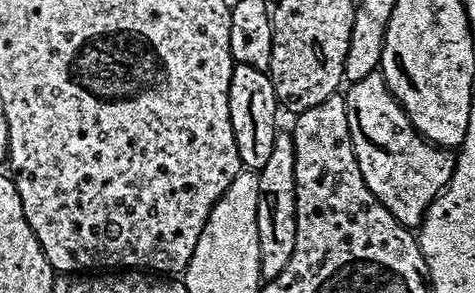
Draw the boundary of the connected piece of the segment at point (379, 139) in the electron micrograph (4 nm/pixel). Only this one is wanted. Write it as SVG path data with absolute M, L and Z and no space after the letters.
M381 72L349 82L344 96L356 163L360 163L360 175L364 175L368 191L372 191L372 195L392 211L400 224L411 231L417 230L430 204L452 179L455 154L449 149L431 145L415 131L404 107L400 107L386 86Z

